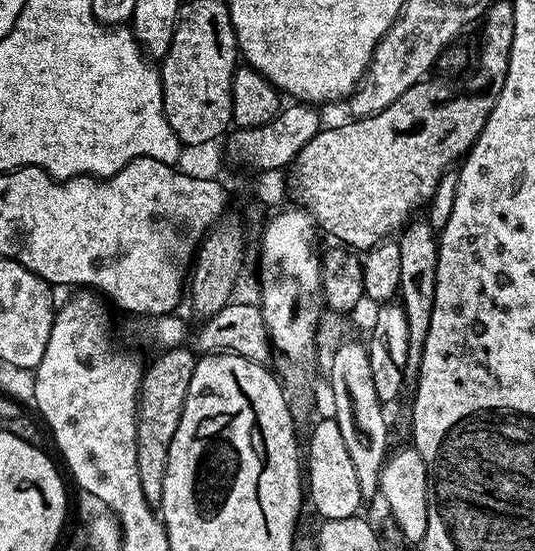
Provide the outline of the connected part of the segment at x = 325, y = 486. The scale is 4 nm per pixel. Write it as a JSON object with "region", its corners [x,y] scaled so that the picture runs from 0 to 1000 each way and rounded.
{"region":[[[624,757],[604,760],[570,797],[570,891],[598,944],[660,938],[682,913],[669,878],[665,851],[652,829],[636,773]]]}

